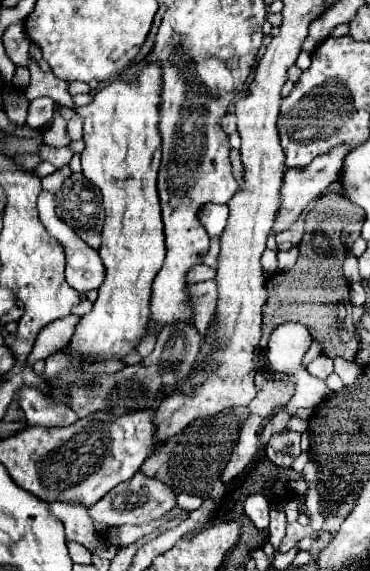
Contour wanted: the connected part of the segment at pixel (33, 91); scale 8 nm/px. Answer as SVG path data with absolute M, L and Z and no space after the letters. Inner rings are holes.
M31 61L29 65L29 71L31 71L31 85L27 87L25 91L25 97L29 101L37 99L37 97L51 97L55 103L61 103L65 107L71 107L73 109L73 101L71 101L71 95L69 95L69 83L55 77L53 73L43 73L35 61Z

